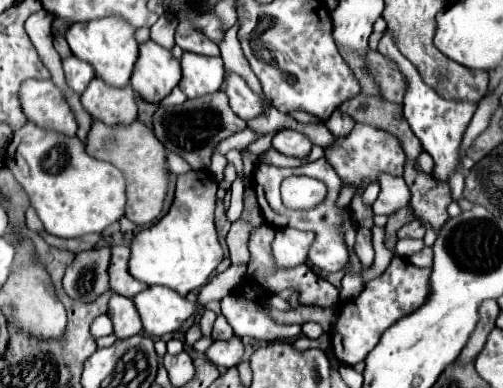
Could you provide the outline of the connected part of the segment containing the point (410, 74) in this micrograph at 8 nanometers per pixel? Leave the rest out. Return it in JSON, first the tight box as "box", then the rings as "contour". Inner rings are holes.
{"box":[379,28,477,182],"contour":[[[389,28],[385,30],[383,38],[379,40],[379,52],[381,52],[383,56],[391,58],[393,62],[397,62],[399,70],[407,76],[409,90],[407,90],[405,100],[403,100],[405,118],[407,118],[411,130],[415,132],[415,136],[421,140],[423,150],[433,156],[433,160],[435,160],[435,170],[433,170],[435,178],[447,182],[447,178],[449,178],[449,174],[451,174],[451,168],[455,166],[455,162],[457,162],[457,158],[459,158],[457,152],[459,152],[459,144],[461,144],[463,132],[465,132],[465,128],[467,128],[467,124],[469,124],[469,120],[471,120],[471,116],[473,116],[473,112],[475,112],[477,106],[471,104],[471,102],[445,100],[445,98],[441,98],[433,88],[429,88],[429,86],[423,82],[419,70],[399,52],[399,48],[397,48],[397,44],[395,44],[395,38],[393,38],[393,30],[389,30]]]}

